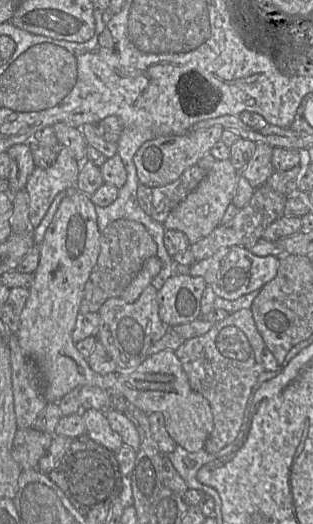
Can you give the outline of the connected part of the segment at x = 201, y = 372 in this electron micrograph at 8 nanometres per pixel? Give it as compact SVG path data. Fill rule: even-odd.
M241 309L215 323L206 334L185 340L174 351L182 363L191 387L203 395L210 404L214 427L205 442L204 449L208 453L219 453L237 438L253 387L257 383L259 376L266 371L262 359L265 347L265 342L256 326L251 309Z

